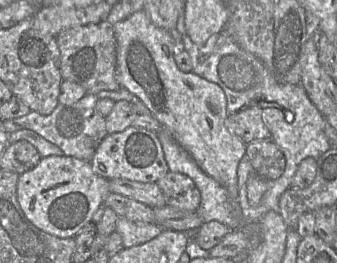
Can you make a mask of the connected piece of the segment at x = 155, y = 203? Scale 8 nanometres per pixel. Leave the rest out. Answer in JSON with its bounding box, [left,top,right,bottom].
[109,179,166,208]

